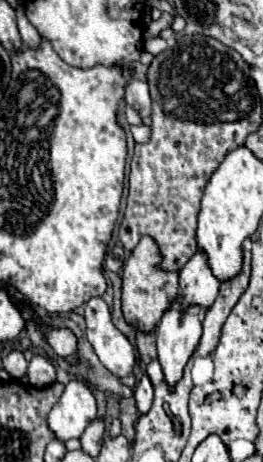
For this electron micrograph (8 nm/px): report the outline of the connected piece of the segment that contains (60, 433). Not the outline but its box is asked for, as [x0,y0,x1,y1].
[48,380,96,442]

